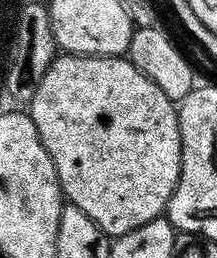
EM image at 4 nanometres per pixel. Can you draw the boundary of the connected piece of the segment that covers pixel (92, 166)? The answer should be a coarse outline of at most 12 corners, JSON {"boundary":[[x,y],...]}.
{"boundary":[[58,55],[28,103],[107,237],[163,216],[175,102],[125,56]]}

